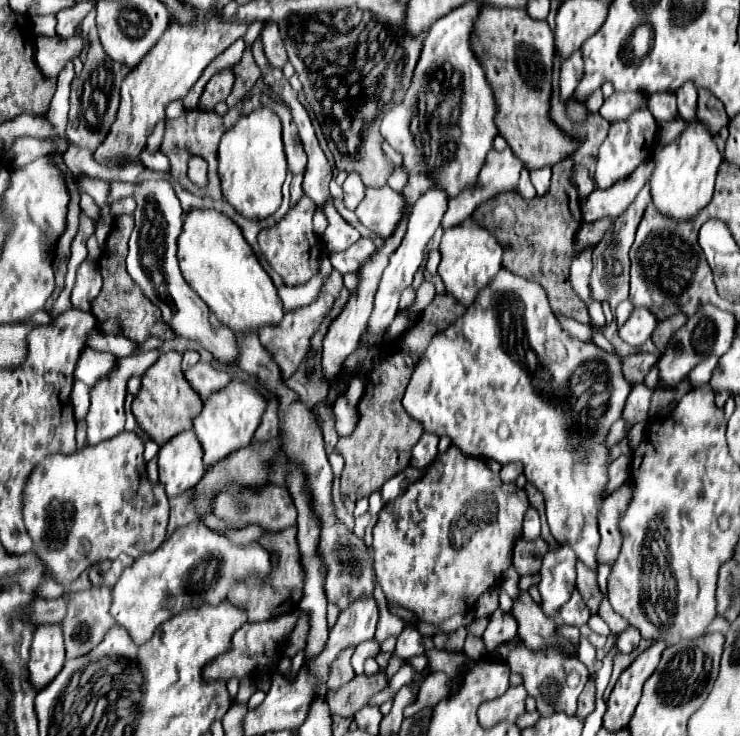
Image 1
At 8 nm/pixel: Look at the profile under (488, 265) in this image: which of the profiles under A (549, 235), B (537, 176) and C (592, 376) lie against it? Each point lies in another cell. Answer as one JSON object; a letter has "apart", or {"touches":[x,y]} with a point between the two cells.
{"A":{"touches":[494,236]},"B":"apart","C":{"touches":[482,288]}}

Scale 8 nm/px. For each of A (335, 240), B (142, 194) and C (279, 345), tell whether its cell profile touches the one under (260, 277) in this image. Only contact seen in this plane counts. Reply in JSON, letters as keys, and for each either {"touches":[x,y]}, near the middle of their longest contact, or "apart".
{"A":"apart","B":{"touches":[182,273]},"C":{"touches":[275,326]}}

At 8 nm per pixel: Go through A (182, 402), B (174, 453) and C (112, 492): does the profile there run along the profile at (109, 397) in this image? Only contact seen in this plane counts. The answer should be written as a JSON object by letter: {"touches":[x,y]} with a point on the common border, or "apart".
{"A":{"touches":[151,364]},"B":"apart","C":{"touches":[105,440]}}

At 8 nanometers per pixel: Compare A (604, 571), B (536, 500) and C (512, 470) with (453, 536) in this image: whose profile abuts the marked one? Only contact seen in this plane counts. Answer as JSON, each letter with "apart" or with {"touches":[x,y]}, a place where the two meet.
{"A":"apart","B":{"touches":[527,496]},"C":{"touches":[502,480]}}

